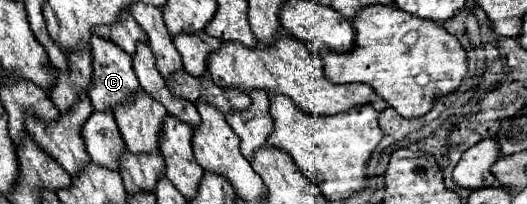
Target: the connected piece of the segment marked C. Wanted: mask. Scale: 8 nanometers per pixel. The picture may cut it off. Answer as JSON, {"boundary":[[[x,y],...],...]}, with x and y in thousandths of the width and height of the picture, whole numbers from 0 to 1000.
{"boundary":[[[176,172],[176,436],[169,485],[184,544],[214,534],[226,505],[241,505],[264,436],[264,397],[252,348],[252,299],[241,260],[230,260],[222,221],[207,221],[195,181]]]}

